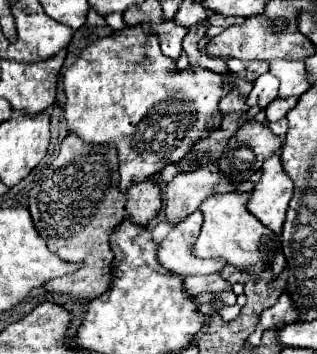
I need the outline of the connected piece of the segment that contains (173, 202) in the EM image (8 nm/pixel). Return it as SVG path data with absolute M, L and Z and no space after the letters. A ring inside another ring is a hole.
M216 163L192 173L182 173L166 185L166 219L182 221L186 215L196 211L206 197L216 193L232 193L238 185L240 183L228 183L228 179L220 175Z

